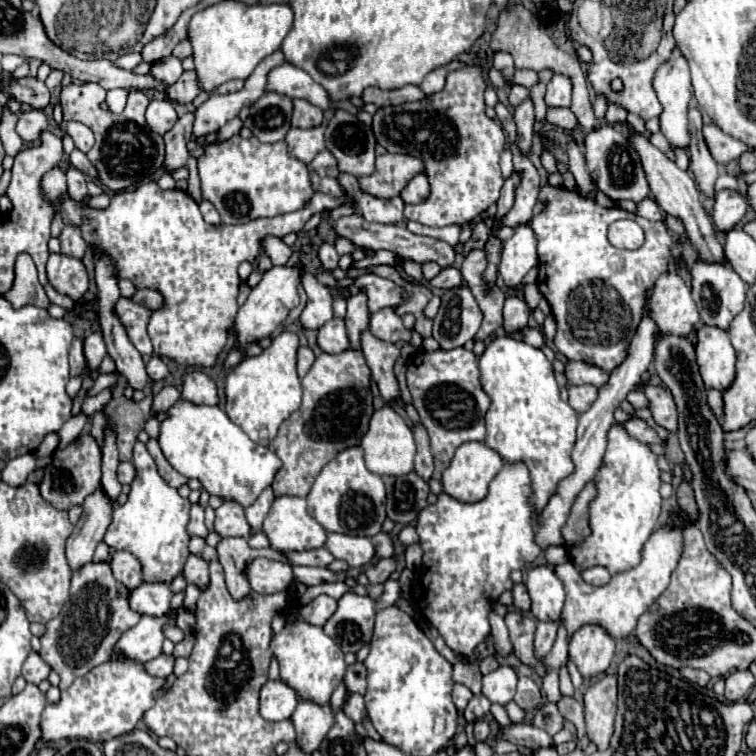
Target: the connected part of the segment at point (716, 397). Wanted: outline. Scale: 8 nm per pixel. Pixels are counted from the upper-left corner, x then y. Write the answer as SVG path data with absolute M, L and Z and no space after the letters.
M716 388L708 390L708 404L710 404L714 416L718 420L722 420L722 416L724 416L724 400L722 400L722 392L720 390L716 390Z

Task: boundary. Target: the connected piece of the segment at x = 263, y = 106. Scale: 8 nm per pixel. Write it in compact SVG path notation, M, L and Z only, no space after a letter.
M266 92L252 108L244 122L260 142L280 142L290 130L292 100L284 94Z

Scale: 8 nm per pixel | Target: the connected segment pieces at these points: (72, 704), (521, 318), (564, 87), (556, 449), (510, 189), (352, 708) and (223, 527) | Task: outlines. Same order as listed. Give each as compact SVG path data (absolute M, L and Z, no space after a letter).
M112 654L106 664L100 664L92 668L86 676L80 676L72 682L66 690L62 690L60 700L56 704L48 704L42 714L42 738L44 740L60 740L60 738L86 738L92 742L106 742L116 736L122 736L136 728L140 718L146 710L150 710L156 704L156 692L166 688L166 678L152 676L144 670L144 664L128 658L124 654Z
M508 296L504 304L504 330L518 332L522 326L528 324L532 308L520 296Z
M554 74L552 80L546 84L546 106L548 108L568 108L570 106L570 94L572 94L572 84L566 76Z
M498 336L486 346L478 362L482 388L492 400L486 412L488 432L484 442L506 462L526 462L534 484L532 502L538 512L538 508L542 508L542 504L546 504L554 494L558 480L566 478L574 470L570 452L576 442L578 414L570 404L562 402L552 362L540 348L512 336Z
M512 174L504 186L502 186L502 194L498 198L498 212L496 212L496 226L500 226L500 218L512 208L514 204L514 186L518 184L518 174Z
M352 694L348 698L348 702L344 704L346 708L346 714L356 722L356 724L362 724L366 718L368 718L368 710L366 710L366 704L364 704L364 698L358 696L358 694Z
M222 502L222 506L216 510L214 528L222 538L228 538L228 536L250 538L252 536L252 528L246 522L244 508L238 502Z

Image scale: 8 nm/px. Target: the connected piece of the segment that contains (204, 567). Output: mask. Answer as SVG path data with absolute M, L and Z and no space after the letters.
M192 554L184 566L184 576L186 576L186 582L206 586L208 584L208 562L202 556Z

